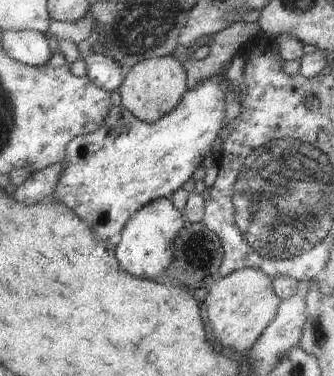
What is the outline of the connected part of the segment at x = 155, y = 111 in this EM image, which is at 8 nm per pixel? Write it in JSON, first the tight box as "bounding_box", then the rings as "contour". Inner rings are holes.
{"bounding_box":[119,57,190,123],"contour":[[[152,57],[130,67],[122,88],[119,90],[122,104],[141,121],[153,123],[170,114],[190,88],[187,83],[187,69],[180,59]]]}

